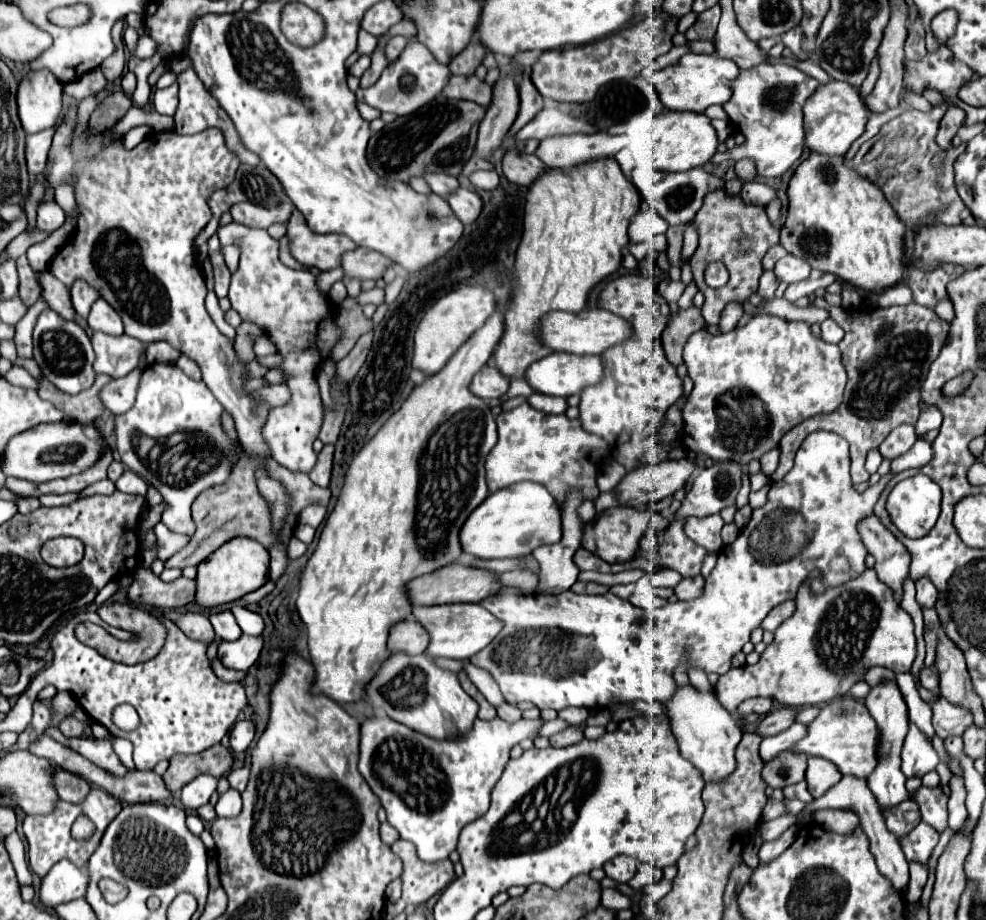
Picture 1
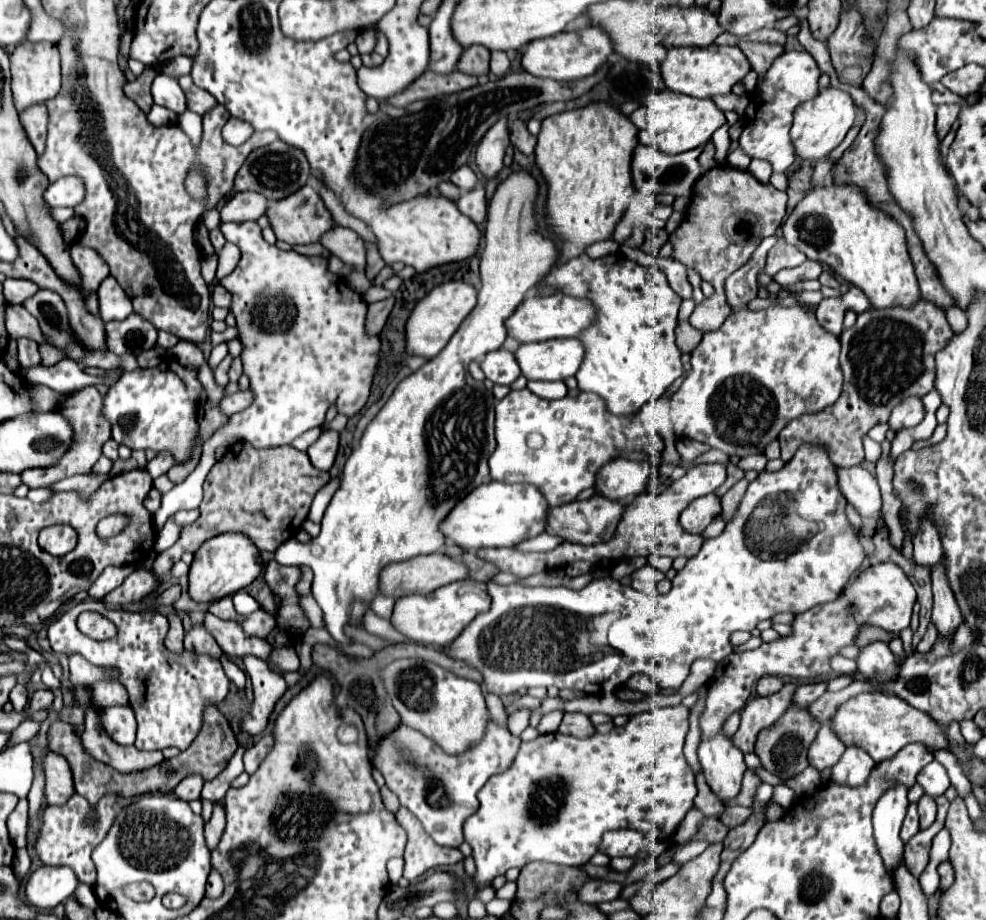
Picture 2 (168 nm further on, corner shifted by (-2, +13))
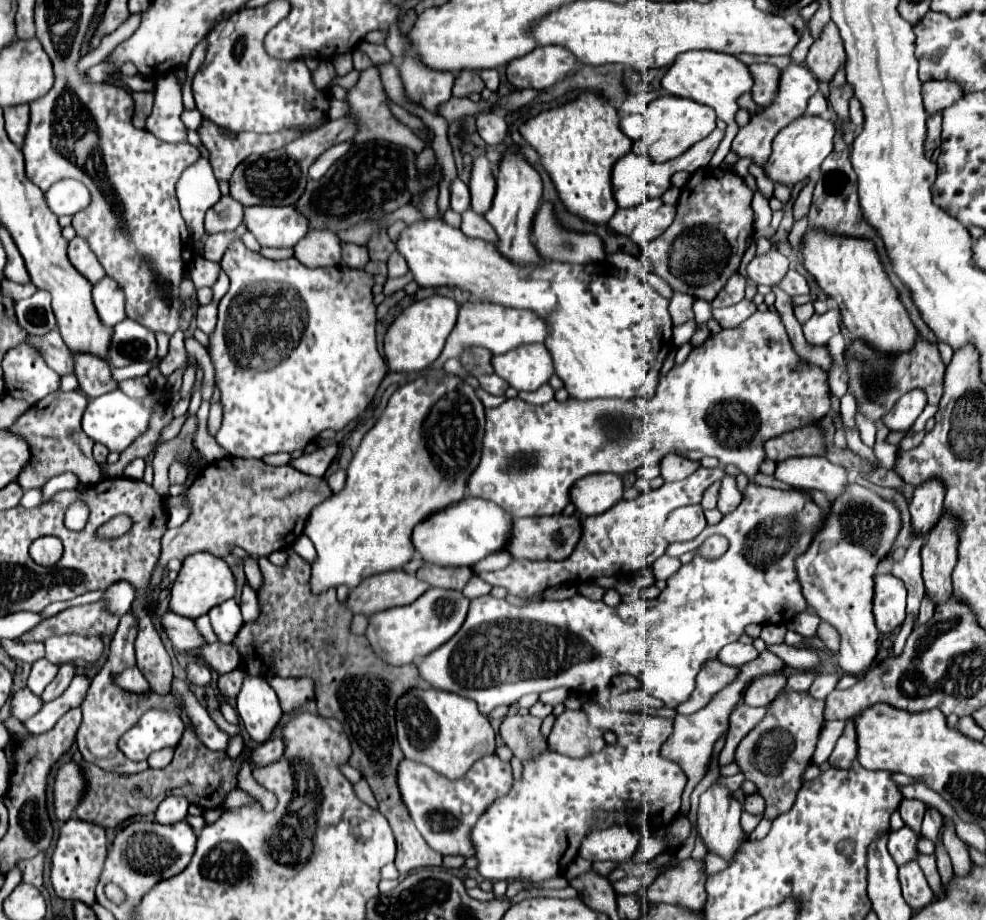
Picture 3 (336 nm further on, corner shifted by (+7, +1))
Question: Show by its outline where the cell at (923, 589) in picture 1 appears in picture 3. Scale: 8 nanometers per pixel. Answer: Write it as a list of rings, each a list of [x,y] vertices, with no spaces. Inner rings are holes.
[[[929,478],[915,488],[909,510],[911,510],[913,530],[917,530],[917,534],[927,534],[931,526],[939,520],[943,512],[943,496],[945,496],[945,486],[939,478]]]

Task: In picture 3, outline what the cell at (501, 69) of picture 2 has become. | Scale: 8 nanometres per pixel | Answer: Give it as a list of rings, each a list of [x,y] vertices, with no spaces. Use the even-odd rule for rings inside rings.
[[[479,70],[479,74],[481,74],[485,86],[495,92],[497,86],[499,86],[499,72],[497,70]]]

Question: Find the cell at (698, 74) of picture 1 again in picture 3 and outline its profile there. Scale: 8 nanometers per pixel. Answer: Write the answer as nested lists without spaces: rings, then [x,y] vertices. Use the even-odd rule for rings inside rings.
[[[697,50],[697,52],[685,52],[677,58],[677,62],[669,68],[669,72],[663,78],[663,90],[681,98],[691,98],[695,102],[707,104],[715,108],[717,118],[727,122],[725,136],[717,148],[717,152],[711,158],[711,166],[721,166],[723,158],[729,154],[731,145],[739,126],[735,124],[735,112],[739,110],[737,98],[745,92],[751,92],[753,88],[753,76],[747,64],[743,64],[737,56],[723,54],[723,52],[711,52],[711,50]]]

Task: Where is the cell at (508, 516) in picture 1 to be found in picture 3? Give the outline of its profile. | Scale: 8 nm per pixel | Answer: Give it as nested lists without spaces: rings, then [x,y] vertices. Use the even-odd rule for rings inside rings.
[[[467,496],[437,514],[431,514],[425,522],[417,524],[411,534],[413,548],[425,564],[441,566],[473,566],[485,556],[505,548],[511,532],[511,516],[497,504]]]

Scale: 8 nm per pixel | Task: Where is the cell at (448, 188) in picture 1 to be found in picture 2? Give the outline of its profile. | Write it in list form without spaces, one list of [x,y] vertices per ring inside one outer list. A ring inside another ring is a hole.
[[[462,166],[462,168],[458,168],[458,170],[454,170],[454,172],[452,172],[450,182],[452,182],[452,184],[456,184],[456,186],[460,188],[460,192],[464,194],[466,190],[472,190],[472,188],[476,186],[478,178],[476,178],[476,174],[474,174],[468,166]]]

